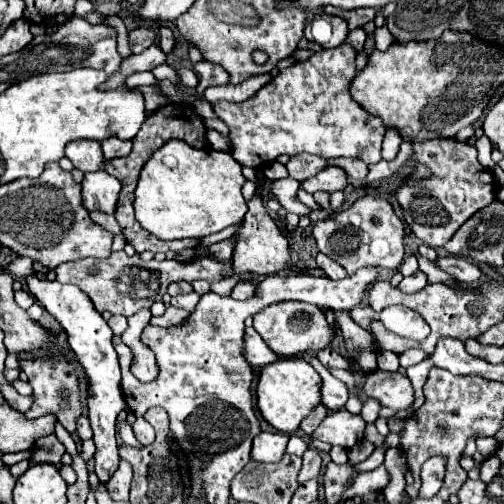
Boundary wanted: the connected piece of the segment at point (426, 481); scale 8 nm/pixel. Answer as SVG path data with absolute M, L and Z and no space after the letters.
M432 457L424 463L422 467L422 497L432 497L440 491L444 481L444 459L442 457Z

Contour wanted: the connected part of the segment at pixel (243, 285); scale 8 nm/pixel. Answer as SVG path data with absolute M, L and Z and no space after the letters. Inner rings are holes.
M238 281L236 287L232 289L232 297L252 297L254 295L254 285L250 281Z

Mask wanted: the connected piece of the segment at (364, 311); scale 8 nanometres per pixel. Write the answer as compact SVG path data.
M354 307L354 309L350 311L350 315L352 315L352 319L354 319L358 325L362 325L364 329L370 329L370 321L372 321L374 317L378 317L374 311L370 311L370 307Z

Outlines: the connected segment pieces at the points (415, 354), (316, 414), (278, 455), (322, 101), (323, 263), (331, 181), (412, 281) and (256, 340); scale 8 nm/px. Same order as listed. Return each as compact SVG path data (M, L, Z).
M408 349L408 351L400 353L398 357L400 357L400 367L406 369L406 367L410 367L410 365L420 363L420 361L426 357L426 353L424 353L422 349Z
M318 405L304 421L302 421L302 425L300 425L300 429L306 433L306 435L312 435L312 431L322 423L322 419L324 419L324 415L328 415L328 409L324 407L324 405Z
M260 433L254 437L252 459L260 463L278 463L286 451L288 435L284 433Z
M342 43L338 49L316 51L308 61L294 63L282 69L274 79L270 79L258 93L254 93L244 103L216 103L216 115L230 127L230 139L234 143L232 155L240 165L262 167L272 163L278 155L298 155L312 153L318 157L356 157L366 165L382 161L380 147L384 139L384 125L380 117L366 113L350 95L348 85L356 77L356 55L358 51L350 43Z
M318 253L316 255L316 263L318 263L318 267L326 273L326 277L330 277L330 279L344 279L346 277L346 271L344 271L344 267L340 267L336 261L332 261L328 255L324 255L324 253Z
M326 167L318 175L306 179L302 183L302 187L308 193L316 193L316 191L328 191L328 193L344 191L348 187L348 175L340 167Z
M416 271L414 275L410 275L410 277L404 277L404 279L400 281L398 289L400 289L400 291L404 291L404 293L416 293L416 291L424 289L424 287L426 287L426 283L428 283L426 275L424 275L422 271Z
M248 327L246 329L246 335L244 335L244 347L246 347L246 359L252 367L262 367L262 365L268 365L268 363L274 363L278 361L280 357L276 357L268 347L266 343L262 341L262 337L254 331L254 327Z

